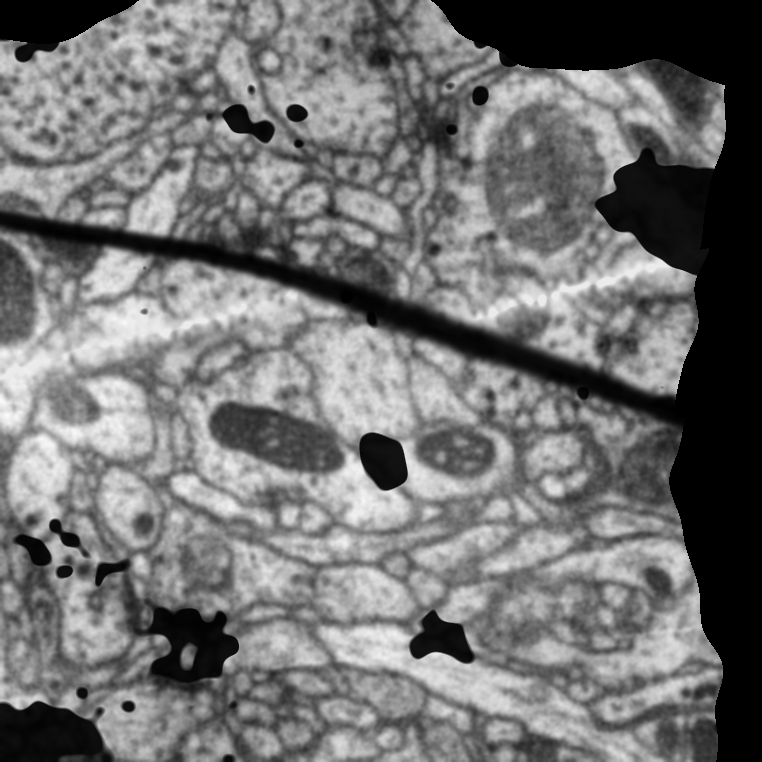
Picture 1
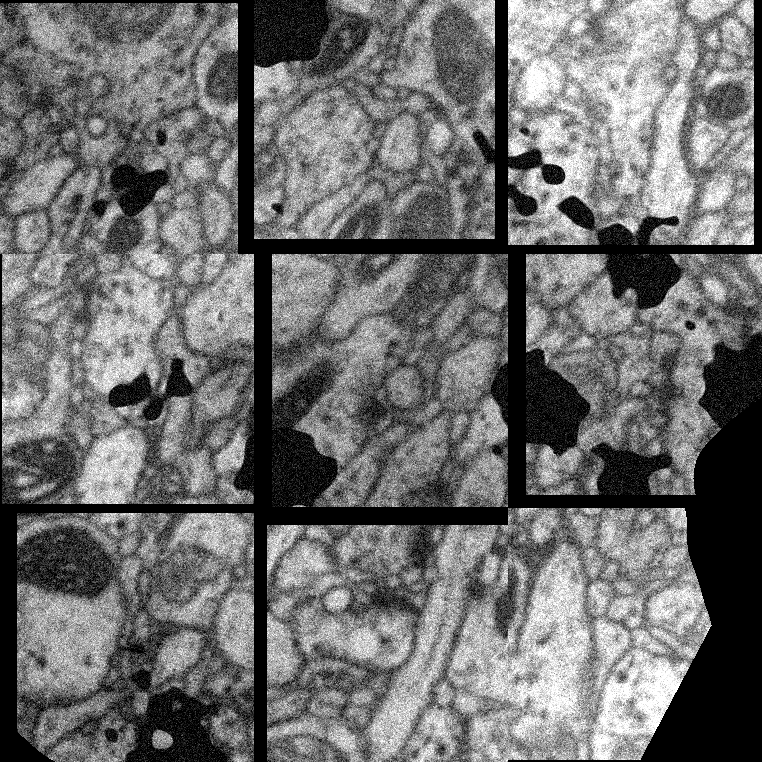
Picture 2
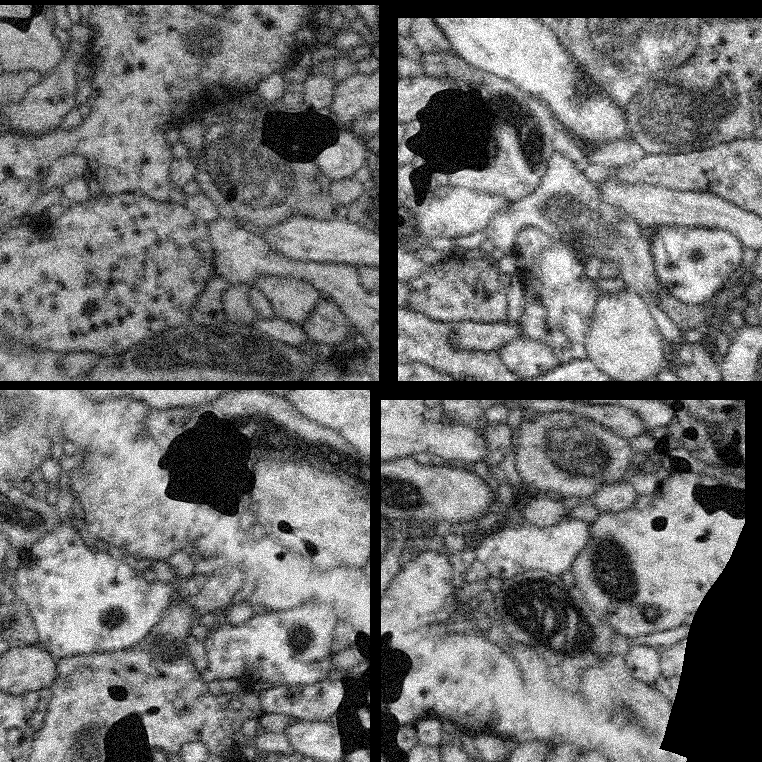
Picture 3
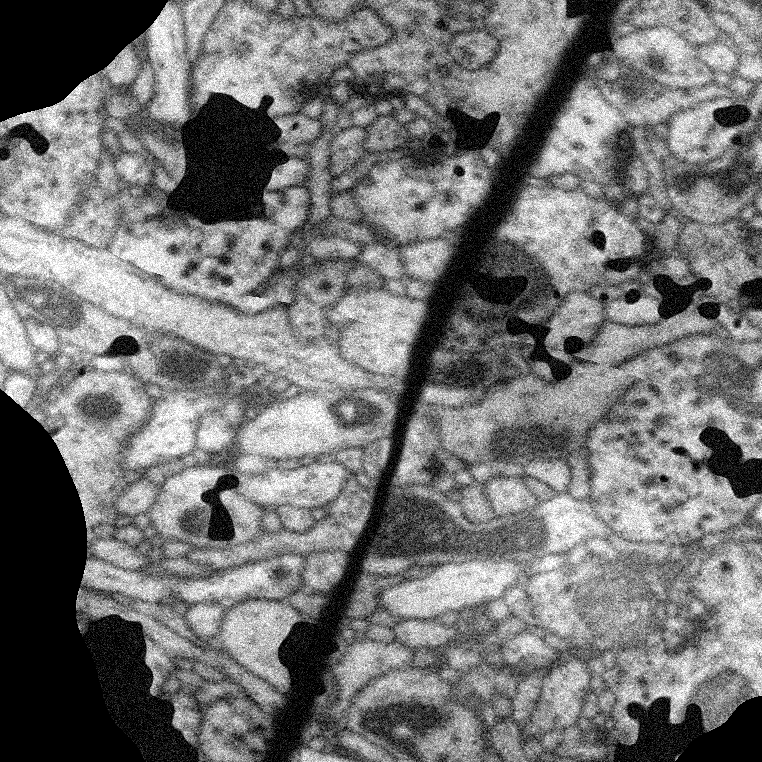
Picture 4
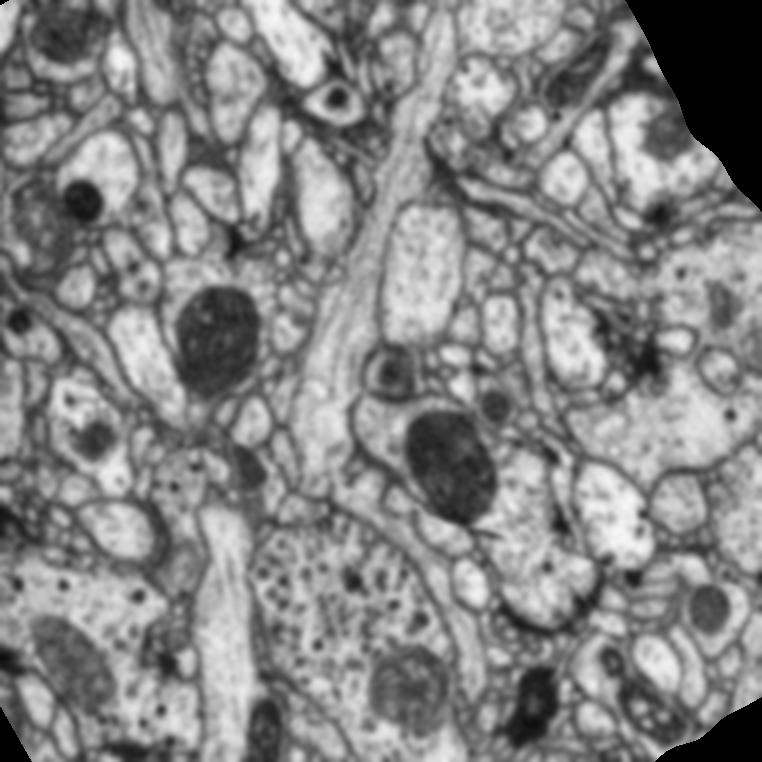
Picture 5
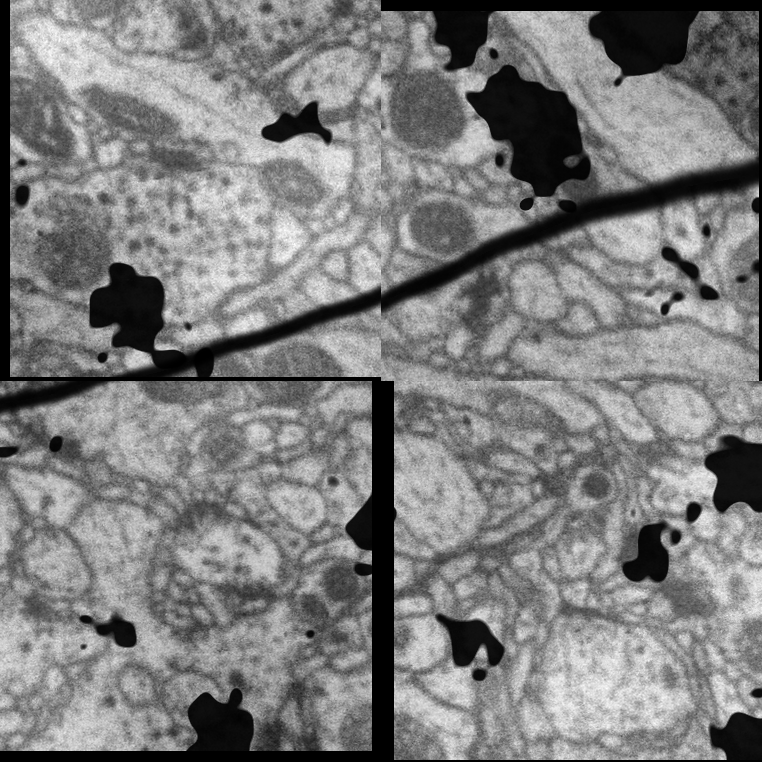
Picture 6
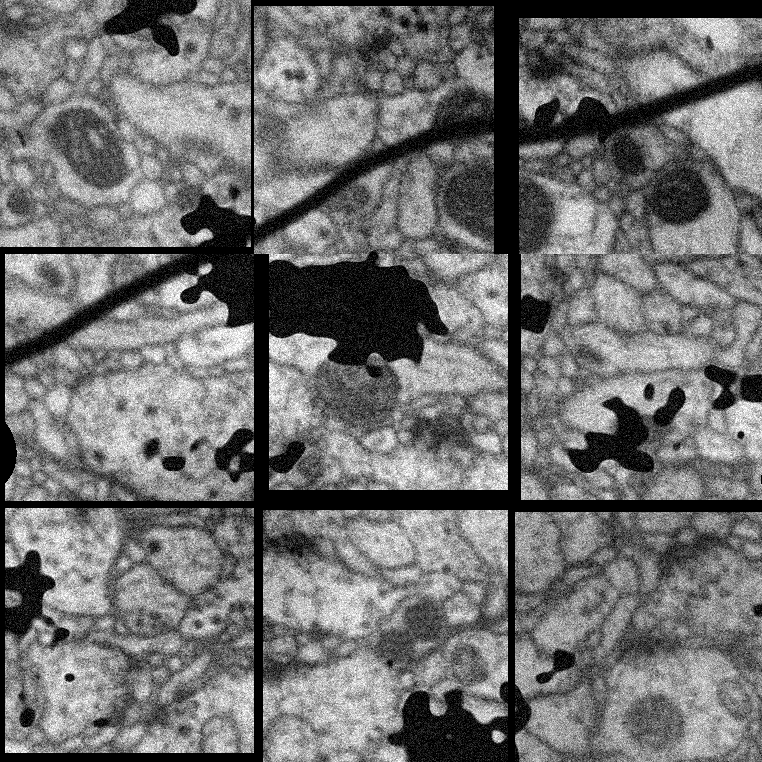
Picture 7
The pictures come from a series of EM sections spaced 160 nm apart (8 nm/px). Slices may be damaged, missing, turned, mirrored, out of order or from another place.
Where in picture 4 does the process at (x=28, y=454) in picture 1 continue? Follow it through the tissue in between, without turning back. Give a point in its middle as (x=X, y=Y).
(x=272, y=640)

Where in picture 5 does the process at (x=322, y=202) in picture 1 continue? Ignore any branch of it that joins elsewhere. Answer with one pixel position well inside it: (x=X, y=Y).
(x=564, y=177)

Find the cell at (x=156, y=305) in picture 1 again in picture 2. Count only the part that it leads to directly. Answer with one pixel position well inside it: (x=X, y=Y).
(x=112, y=464)

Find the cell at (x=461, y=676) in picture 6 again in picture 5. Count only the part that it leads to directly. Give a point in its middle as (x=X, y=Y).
(x=589, y=138)

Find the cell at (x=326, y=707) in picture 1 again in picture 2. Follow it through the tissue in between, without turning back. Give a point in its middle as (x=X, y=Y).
(x=555, y=461)

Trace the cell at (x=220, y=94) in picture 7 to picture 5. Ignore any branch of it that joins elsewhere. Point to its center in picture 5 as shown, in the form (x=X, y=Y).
(x=243, y=759)

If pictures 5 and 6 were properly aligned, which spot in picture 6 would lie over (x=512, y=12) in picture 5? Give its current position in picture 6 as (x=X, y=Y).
(x=579, y=678)

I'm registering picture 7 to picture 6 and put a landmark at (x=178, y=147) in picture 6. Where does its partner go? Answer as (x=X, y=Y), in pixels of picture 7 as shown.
(x=219, y=176)

